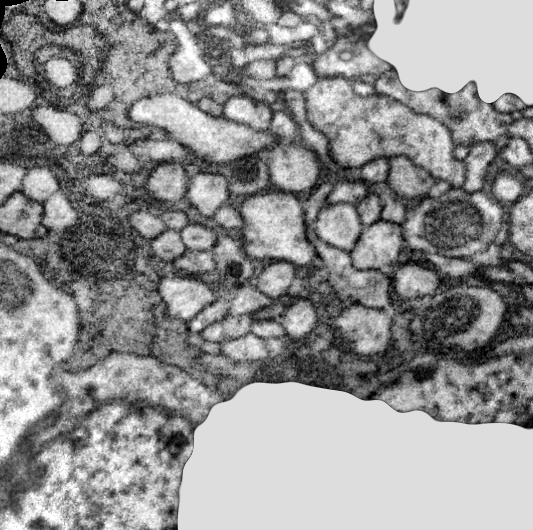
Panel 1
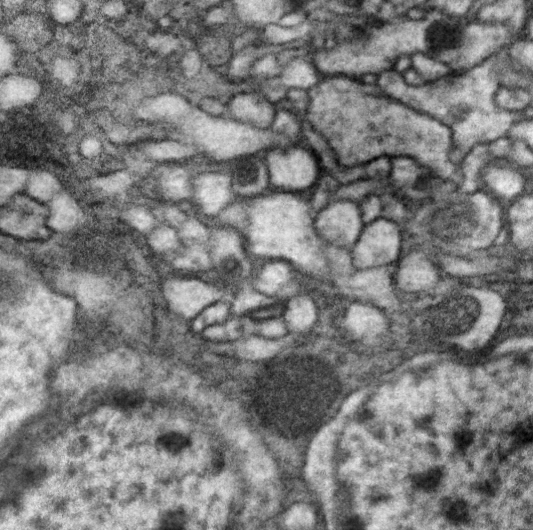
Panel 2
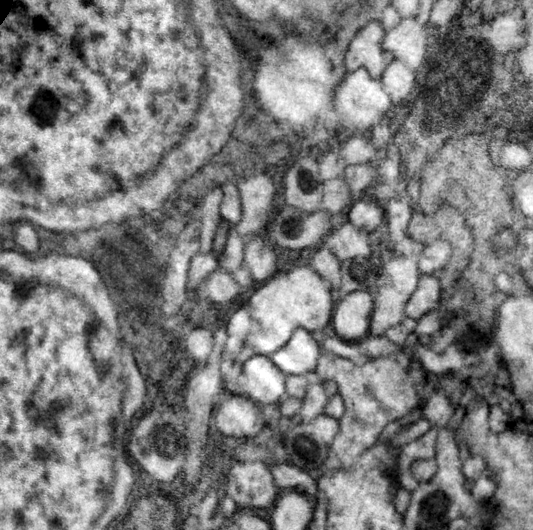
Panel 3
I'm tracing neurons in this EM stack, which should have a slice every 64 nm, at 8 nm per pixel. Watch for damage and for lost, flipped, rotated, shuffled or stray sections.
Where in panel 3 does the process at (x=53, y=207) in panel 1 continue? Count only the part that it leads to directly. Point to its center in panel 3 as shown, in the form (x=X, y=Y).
(x=358, y=104)

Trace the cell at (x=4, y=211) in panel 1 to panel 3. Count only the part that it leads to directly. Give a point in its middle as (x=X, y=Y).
(x=365, y=51)

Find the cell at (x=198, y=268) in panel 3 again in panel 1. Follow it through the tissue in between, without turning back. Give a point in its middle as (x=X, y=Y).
(x=267, y=329)

